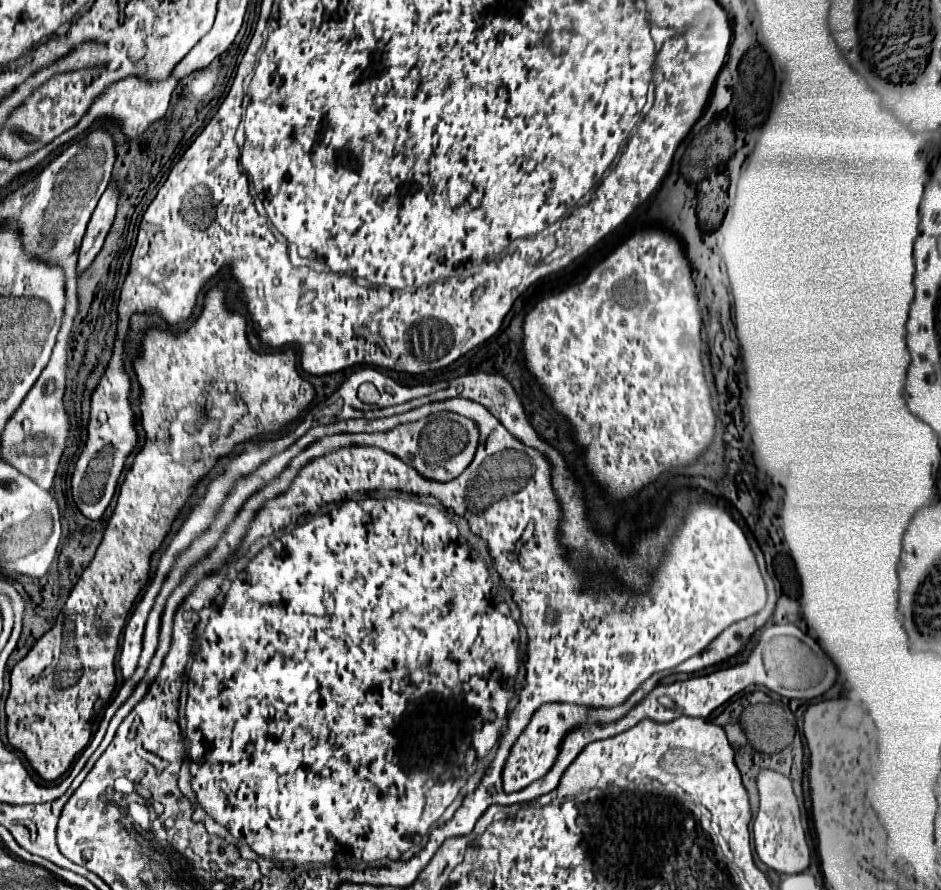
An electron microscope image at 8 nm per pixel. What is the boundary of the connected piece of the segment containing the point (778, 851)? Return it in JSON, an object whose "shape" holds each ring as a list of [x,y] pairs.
{"shape":[[[760,769],[756,777],[756,787],[760,795],[760,805],[754,817],[754,847],[762,863],[778,873],[800,873],[810,865],[810,847],[806,843],[806,833],[800,825],[798,801],[792,791],[788,777],[774,769]]]}

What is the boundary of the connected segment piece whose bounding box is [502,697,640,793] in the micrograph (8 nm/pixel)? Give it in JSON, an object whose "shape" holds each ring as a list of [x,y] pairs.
{"shape":[[[630,697],[626,703],[622,703],[614,709],[594,709],[592,711],[590,707],[576,707],[576,705],[566,705],[566,703],[548,703],[546,707],[540,707],[532,715],[528,727],[522,731],[522,735],[518,737],[518,741],[514,743],[514,747],[510,751],[510,757],[502,771],[504,791],[506,793],[522,791],[536,779],[542,779],[542,775],[546,775],[546,771],[550,771],[550,767],[554,765],[554,761],[558,757],[558,747],[562,745],[562,739],[576,727],[582,727],[586,723],[596,723],[596,725],[614,723],[614,721],[622,719],[630,709],[634,709],[638,703],[640,703],[640,699]]]}

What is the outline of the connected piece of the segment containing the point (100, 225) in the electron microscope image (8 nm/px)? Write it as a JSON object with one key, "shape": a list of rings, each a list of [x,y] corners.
{"shape":[[[112,181],[106,187],[106,191],[104,191],[100,203],[96,205],[94,215],[92,215],[92,219],[88,223],[88,229],[86,229],[82,247],[80,247],[80,259],[78,259],[78,271],[80,273],[94,261],[94,257],[102,249],[102,243],[104,243],[112,223],[114,223],[118,197],[120,197],[120,187],[118,187],[116,181]]]}

